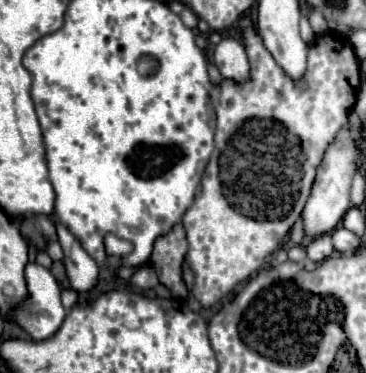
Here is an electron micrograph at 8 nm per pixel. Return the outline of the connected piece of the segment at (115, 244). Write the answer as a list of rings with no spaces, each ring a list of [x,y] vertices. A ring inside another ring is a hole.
[[[106,236],[104,238],[104,246],[106,246],[106,254],[108,256],[124,258],[126,254],[132,252],[132,244],[128,240],[122,240],[122,238],[116,238],[116,236]]]

